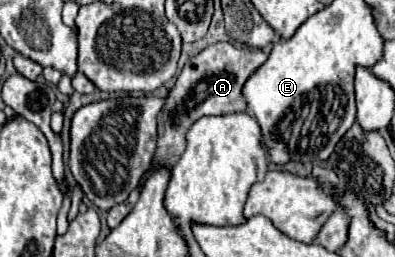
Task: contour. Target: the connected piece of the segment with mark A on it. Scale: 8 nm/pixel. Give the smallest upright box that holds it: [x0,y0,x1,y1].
[107,42,267,228]

